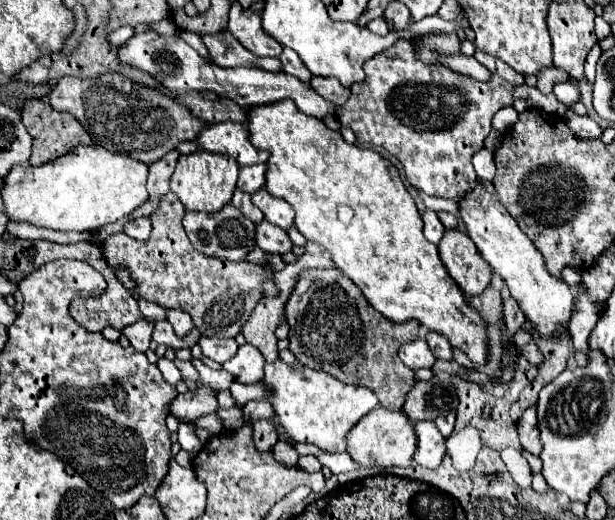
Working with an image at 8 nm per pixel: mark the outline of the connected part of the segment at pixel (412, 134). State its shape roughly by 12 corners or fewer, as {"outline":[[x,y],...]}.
{"outline":[[411,40],[367,60],[337,118],[409,184],[461,202],[491,120],[555,94],[425,64]]}

